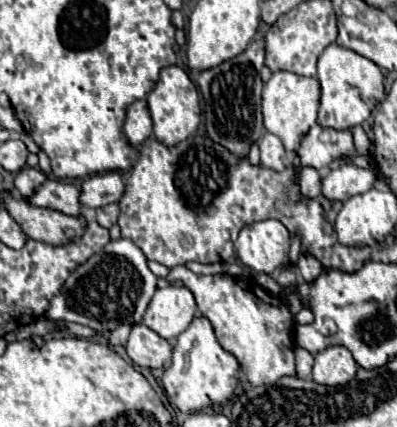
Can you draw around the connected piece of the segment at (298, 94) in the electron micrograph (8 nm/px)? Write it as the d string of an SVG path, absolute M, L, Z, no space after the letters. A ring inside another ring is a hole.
M278 71L278 73L272 73L270 81L264 85L264 91L262 91L264 127L268 129L268 133L282 139L286 151L292 153L296 167L300 167L300 159L298 159L300 141L316 123L318 105L320 105L320 83L314 77L302 77L290 71Z

